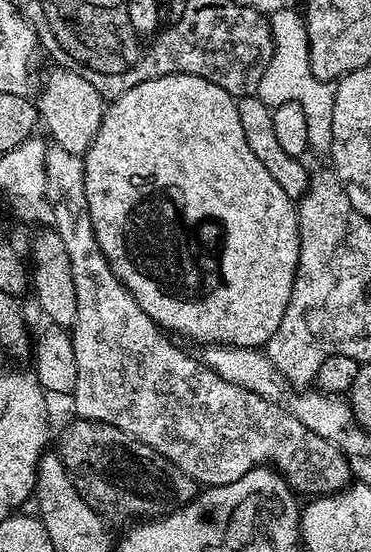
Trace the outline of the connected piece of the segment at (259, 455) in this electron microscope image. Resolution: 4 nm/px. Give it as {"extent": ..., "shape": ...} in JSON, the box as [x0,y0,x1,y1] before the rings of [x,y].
{"extent":[45,146,352,498],"shape":[[[56,146],[48,147],[47,157],[45,158],[45,174],[47,175],[45,200],[49,205],[49,212],[51,208],[52,214],[55,215],[55,221],[53,221],[55,232],[61,234],[61,242],[65,246],[65,251],[69,254],[69,267],[73,270],[73,287],[75,293],[77,293],[77,316],[74,324],[69,329],[71,341],[73,342],[73,354],[77,354],[77,382],[75,383],[75,391],[73,393],[73,399],[75,399],[74,415],[80,420],[100,420],[109,426],[117,426],[117,430],[125,430],[125,434],[145,442],[145,446],[153,446],[162,456],[173,461],[190,480],[194,480],[196,485],[199,486],[216,488],[222,484],[237,482],[237,478],[249,474],[249,470],[270,465],[272,462],[274,467],[285,477],[287,485],[296,493],[302,494],[304,492],[304,497],[307,498],[327,496],[330,492],[339,492],[342,488],[352,483],[352,461],[341,450],[337,450],[337,446],[325,442],[325,438],[321,438],[321,434],[313,434],[313,430],[301,426],[301,422],[297,422],[297,418],[293,418],[286,407],[280,406],[276,401],[266,400],[263,396],[253,394],[233,382],[227,382],[225,378],[218,376],[209,365],[204,364],[202,359],[195,357],[194,360],[189,353],[182,352],[171,341],[174,339],[170,335],[164,334],[159,325],[154,324],[149,318],[149,314],[145,314],[145,310],[141,310],[141,306],[137,306],[131,291],[125,288],[123,283],[116,278],[114,270],[109,266],[109,262],[105,258],[105,254],[95,237],[93,222],[89,218],[89,202],[85,198],[85,166],[83,165],[83,156],[69,154],[69,150],[63,150]]]}

